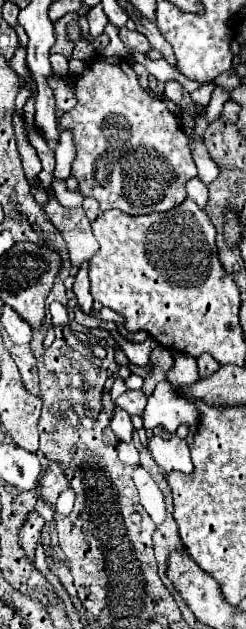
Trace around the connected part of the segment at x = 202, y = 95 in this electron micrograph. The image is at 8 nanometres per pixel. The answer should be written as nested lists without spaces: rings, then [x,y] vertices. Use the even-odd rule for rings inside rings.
[[[205,84],[205,86],[197,88],[195,92],[191,92],[191,98],[193,98],[197,104],[201,104],[201,106],[207,106],[207,104],[209,104],[209,100],[211,100],[211,94],[213,94],[213,90],[215,90],[215,84]]]

